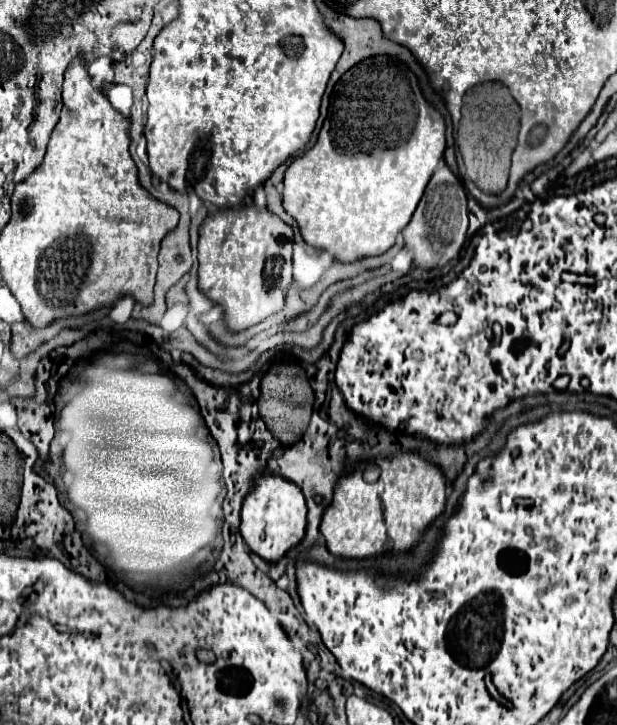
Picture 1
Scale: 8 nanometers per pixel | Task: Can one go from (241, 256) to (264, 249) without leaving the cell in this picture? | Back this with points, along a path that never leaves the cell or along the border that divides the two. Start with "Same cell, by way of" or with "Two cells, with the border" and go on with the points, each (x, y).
Same cell, by way of (259, 244)

